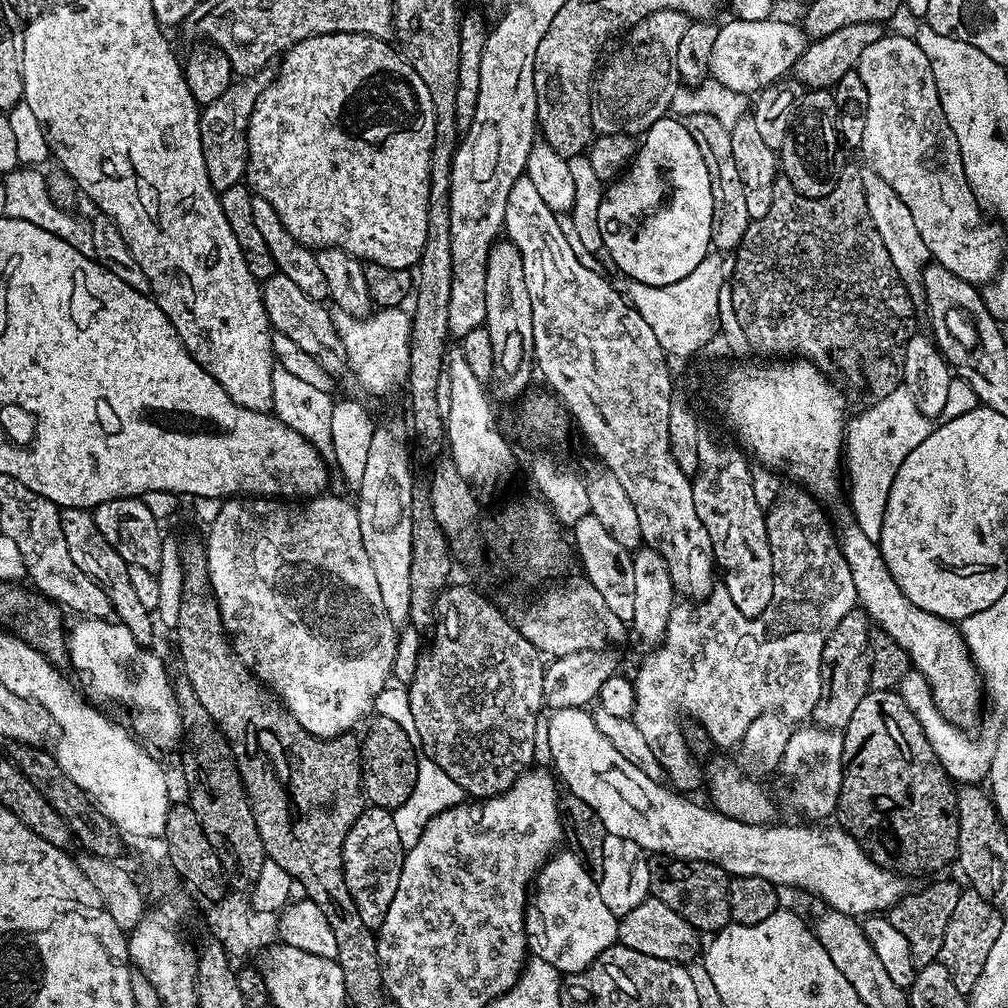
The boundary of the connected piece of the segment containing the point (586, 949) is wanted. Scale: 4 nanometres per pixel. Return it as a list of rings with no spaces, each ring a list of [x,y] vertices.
[[[571,850],[563,851],[557,851],[534,877],[534,899],[529,903],[524,913],[524,933],[528,935],[528,951],[533,957],[539,958],[542,962],[550,962],[550,966],[554,966],[562,974],[575,974],[587,970],[610,945],[617,943],[618,917],[610,910],[610,906],[606,906],[606,902],[602,902],[602,894],[600,893],[597,877],[588,871],[584,861]]]

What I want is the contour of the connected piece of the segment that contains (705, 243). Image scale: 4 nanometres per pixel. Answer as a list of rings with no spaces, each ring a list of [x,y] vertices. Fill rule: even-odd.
[[[671,115],[662,117],[654,126],[650,126],[648,131],[643,133],[639,141],[636,155],[630,167],[619,178],[611,181],[605,187],[602,206],[598,206],[598,230],[602,234],[604,243],[603,251],[608,252],[610,259],[616,263],[616,268],[620,272],[625,272],[629,281],[638,283],[648,283],[650,286],[666,286],[667,283],[676,282],[678,279],[686,279],[692,271],[696,270],[705,257],[710,252],[712,242],[712,215],[714,214],[714,198],[710,190],[710,170],[706,170],[706,161],[702,159],[702,154],[698,151],[698,146],[694,143],[694,138],[688,132],[687,123],[680,124]]]

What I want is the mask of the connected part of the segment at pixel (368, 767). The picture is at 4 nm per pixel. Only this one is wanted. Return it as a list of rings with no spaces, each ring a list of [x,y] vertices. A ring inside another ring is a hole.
[[[383,714],[373,722],[368,728],[368,733],[362,736],[360,746],[360,787],[364,794],[364,799],[369,805],[393,810],[402,806],[406,798],[410,797],[411,788],[414,786],[417,777],[418,765],[418,745],[410,742],[398,722],[394,722],[389,714]]]

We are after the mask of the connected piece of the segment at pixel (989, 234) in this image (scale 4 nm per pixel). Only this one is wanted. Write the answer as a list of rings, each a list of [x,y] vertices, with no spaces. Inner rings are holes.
[[[885,34],[878,38],[878,42],[862,50],[862,58],[857,62],[855,71],[859,72],[870,98],[870,114],[866,114],[866,131],[859,146],[859,151],[864,152],[868,159],[867,167],[890,182],[894,194],[898,194],[898,198],[902,198],[910,209],[914,226],[918,226],[918,234],[922,234],[922,242],[926,242],[929,257],[935,263],[941,264],[950,270],[950,274],[962,278],[967,284],[991,284],[1002,267],[1000,240],[995,230],[984,224],[982,205],[966,178],[958,138],[954,138],[954,130],[950,130],[950,122],[946,122],[946,114],[942,114],[938,86],[934,86],[932,61],[922,54],[911,35]]]

